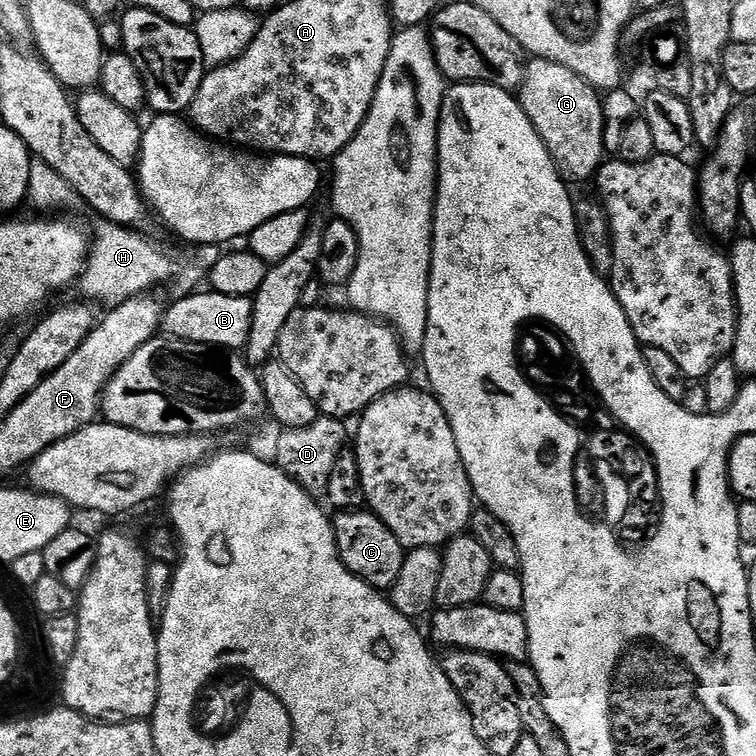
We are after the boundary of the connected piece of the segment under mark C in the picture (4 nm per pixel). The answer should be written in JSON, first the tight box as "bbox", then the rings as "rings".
{"bbox":[332,510,406,590],"rings":[[[371,510],[337,511],[332,520],[332,529],[336,535],[336,549],[340,560],[353,574],[362,578],[372,588],[390,590],[394,582],[398,580],[398,570],[402,570],[402,562],[406,555],[406,549],[400,545],[398,538],[388,529]]]}

